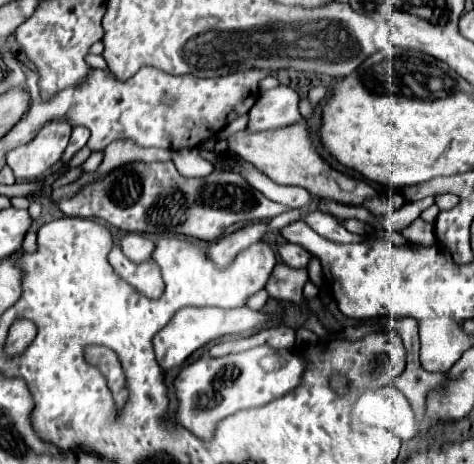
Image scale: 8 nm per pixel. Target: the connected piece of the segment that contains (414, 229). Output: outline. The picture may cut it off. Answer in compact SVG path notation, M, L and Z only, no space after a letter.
M417 217L409 227L405 227L405 229L401 231L401 235L403 235L405 239L409 239L409 241L415 241L415 243L425 246L431 246L435 243L434 224L423 221L421 217Z

